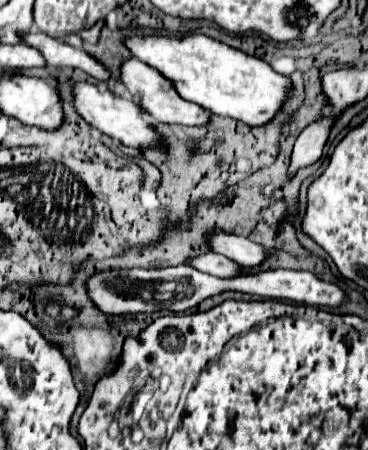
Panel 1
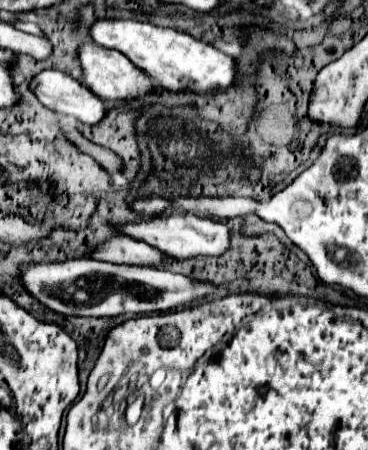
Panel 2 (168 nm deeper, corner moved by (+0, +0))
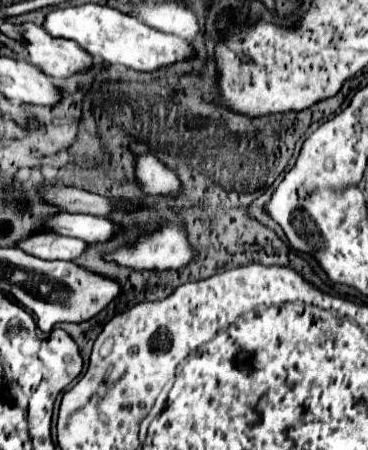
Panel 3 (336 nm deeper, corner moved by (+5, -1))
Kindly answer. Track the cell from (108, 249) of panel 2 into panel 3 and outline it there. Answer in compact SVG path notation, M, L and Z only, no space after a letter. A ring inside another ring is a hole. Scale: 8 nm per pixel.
M39 233L35 237L27 237L19 243L21 249L25 249L27 253L35 255L35 257L43 257L43 259L63 259L63 261L73 261L77 257L81 257L89 243L85 243L83 239L75 239L75 237L61 237L61 235L49 235L49 233Z

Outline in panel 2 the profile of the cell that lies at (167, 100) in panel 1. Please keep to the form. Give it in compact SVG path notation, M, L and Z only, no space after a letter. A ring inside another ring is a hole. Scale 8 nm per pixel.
M86 42L76 50L76 56L80 62L78 80L84 86L88 86L88 90L98 94L100 100L128 100L128 98L150 94L154 90L154 82L148 78L148 74L138 70L132 62L128 62L128 58L124 54L120 54L116 50L106 50L102 46Z

